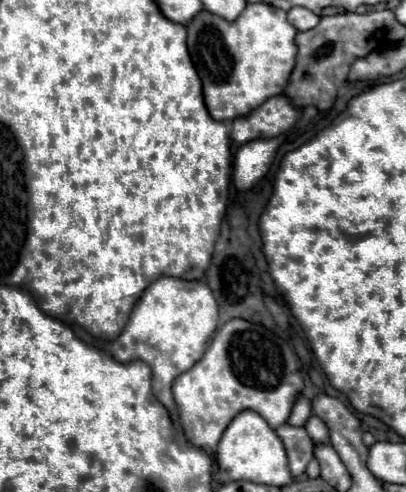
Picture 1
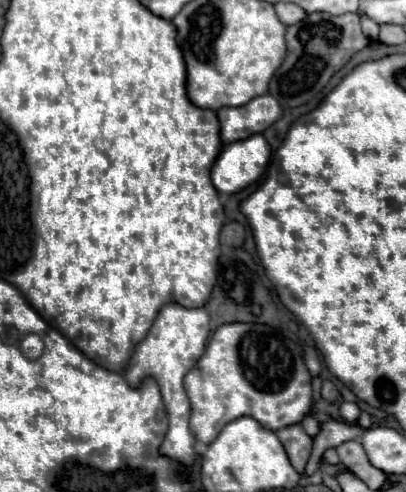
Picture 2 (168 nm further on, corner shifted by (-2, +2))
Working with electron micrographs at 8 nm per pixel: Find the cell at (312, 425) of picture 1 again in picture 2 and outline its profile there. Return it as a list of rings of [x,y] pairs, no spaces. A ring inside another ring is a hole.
[[[328,419],[320,425],[320,431],[318,435],[314,437],[314,447],[312,447],[312,457],[306,465],[306,475],[314,473],[320,465],[320,457],[326,449],[332,449],[332,447],[338,447],[340,443],[346,443],[346,441],[354,441],[354,439],[360,439],[364,433],[364,429],[360,425],[352,427],[344,421],[334,421],[334,419]]]

